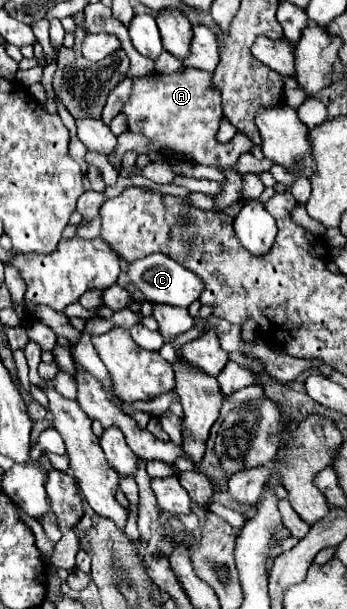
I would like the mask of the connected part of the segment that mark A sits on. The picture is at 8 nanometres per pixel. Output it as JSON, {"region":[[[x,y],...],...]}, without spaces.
{"region":[[[185,68],[185,70],[169,74],[169,76],[167,74],[143,76],[141,80],[133,80],[131,96],[125,102],[121,112],[127,116],[127,124],[129,124],[131,132],[139,132],[139,134],[143,134],[149,140],[159,142],[165,148],[165,152],[173,152],[173,156],[177,156],[177,158],[183,156],[183,160],[191,162],[191,164],[205,164],[205,166],[217,168],[225,176],[225,182],[221,182],[221,192],[213,196],[213,200],[215,200],[213,212],[223,212],[225,208],[229,208],[229,206],[233,206],[235,202],[241,200],[243,176],[237,172],[235,164],[237,164],[237,158],[243,152],[249,152],[253,148],[253,142],[249,138],[241,136],[241,134],[235,136],[227,144],[221,144],[221,142],[215,140],[215,134],[219,130],[219,122],[221,122],[221,112],[223,110],[221,110],[221,92],[211,86],[211,76],[213,74],[203,72],[203,70],[195,70],[195,68]]]}

